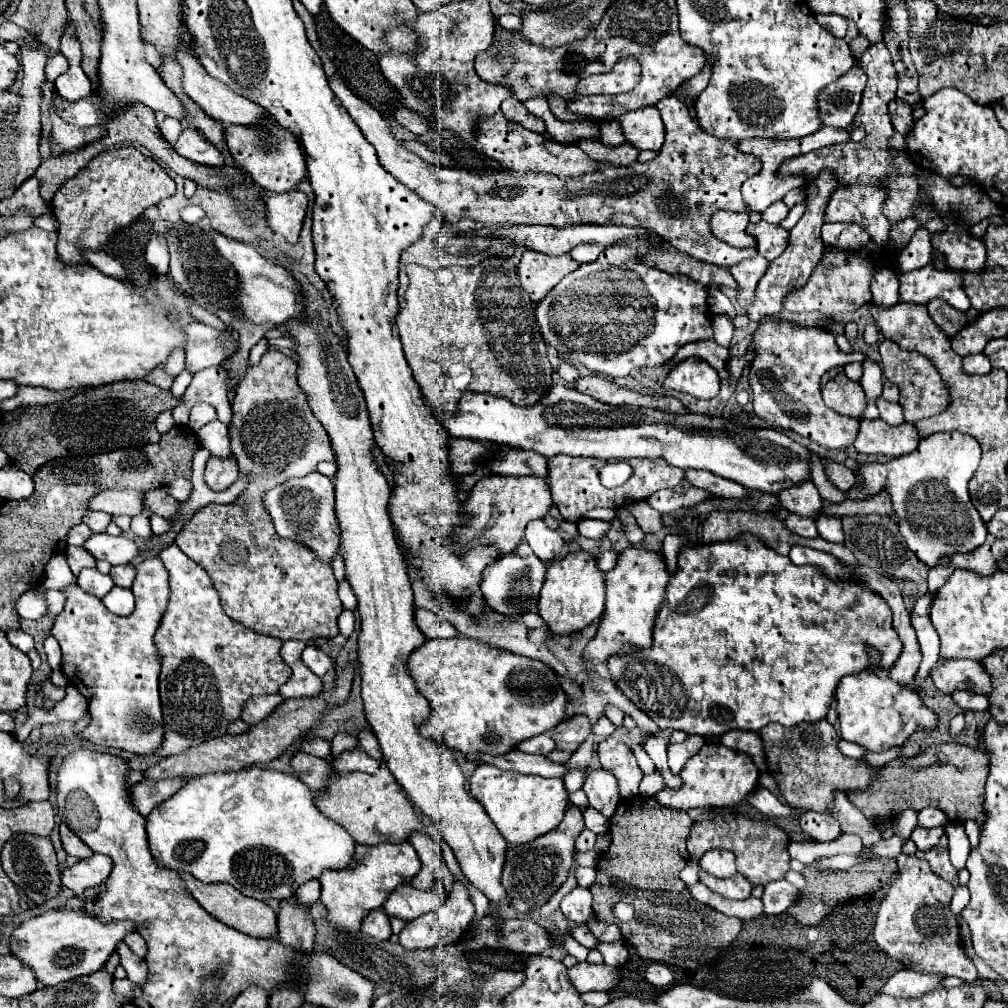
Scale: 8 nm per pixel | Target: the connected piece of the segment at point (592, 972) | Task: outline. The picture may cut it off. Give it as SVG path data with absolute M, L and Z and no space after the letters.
M580 962L574 968L568 970L572 984L580 990L580 994L584 992L608 992L612 990L620 976L618 976L618 968L608 966L608 964L600 964L600 966L592 966L588 962Z

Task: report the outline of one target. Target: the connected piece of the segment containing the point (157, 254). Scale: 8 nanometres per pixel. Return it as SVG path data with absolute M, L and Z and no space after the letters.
M152 238L146 248L146 260L150 267L158 274L168 274L170 255L164 242L158 238Z

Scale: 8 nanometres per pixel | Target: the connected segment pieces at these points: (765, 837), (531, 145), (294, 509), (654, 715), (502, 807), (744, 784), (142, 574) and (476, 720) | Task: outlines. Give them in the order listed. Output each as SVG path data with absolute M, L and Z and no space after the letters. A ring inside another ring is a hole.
M732 810L726 814L714 812L712 818L694 822L694 826L690 828L690 836L688 836L688 852L690 852L692 862L698 862L698 858L706 850L712 850L712 848L730 850L736 856L736 866L738 866L736 870L752 886L766 886L768 882L782 880L786 876L786 872L790 870L788 844L790 844L790 838L782 828L774 826L772 822L762 822L746 814L732 812Z
M502 112L478 122L476 148L480 154L496 160L500 164L500 170L510 176L524 176L528 172L546 172L566 180L566 178L578 178L582 174L590 174L598 170L598 162L592 160L578 144L564 146L552 140L544 140L540 134L530 132L512 120L506 120Z
M312 472L304 478L292 478L264 496L264 506L270 512L276 534L282 538L296 540L298 544L310 548L318 560L332 564L338 544L340 544L340 526L334 514L334 482L320 472Z
M742 538L740 542L714 542L710 548L698 546L698 548L682 550L682 554L678 556L678 570L668 582L666 604L662 604L660 616L656 618L652 648L620 658L610 658L608 670L616 680L616 684L624 690L624 694L628 694L628 698L636 702L636 706L640 706L640 710L644 710L662 730L670 728L670 730L684 730L688 734L706 736L706 734L724 734L736 728L758 732L770 722L778 722L786 728L798 726L802 722L820 722L826 718L830 710L834 690L842 676L864 672L864 670L890 670L898 660L900 652L902 652L902 642L892 626L892 612L876 592L856 582L832 580L818 566L796 566L790 562L790 558L772 554L772 550L756 542L756 538ZM868 648L874 648L880 654L880 660L872 660L866 652Z
M480 764L470 778L470 794L484 806L500 834L510 846L526 844L540 834L556 828L564 818L564 806L568 806L568 792L562 778L526 776L516 772L504 772L488 764Z
M706 742L698 754L694 754L686 766L680 772L682 786L672 790L664 788L654 794L658 802L664 802L668 808L678 808L678 810L690 810L690 808L722 808L722 806L736 806L740 804L756 786L758 786L758 768L754 760L740 750L726 748L720 742Z
M158 556L146 558L138 566L136 580L132 584L132 592L136 596L136 610L130 616L114 616L106 610L100 598L82 592L78 586L66 588L68 594L64 610L58 614L52 636L58 640L62 650L62 672L72 686L76 686L84 698L88 700L90 724L80 732L80 738L90 740L92 744L104 748L120 748L138 756L152 756L160 748L164 740L164 718L158 696L158 674L160 674L160 656L154 648L154 634L160 626L164 610L168 606L170 588L168 588L168 572Z
M460 636L448 640L426 638L426 642L410 654L408 672L414 678L418 692L430 702L430 716L420 726L420 734L462 754L510 752L524 738L532 738L560 724L564 716L564 706L568 702L562 686L556 680L554 670L544 662L524 658L508 650L494 648L490 644L470 638L460 638Z

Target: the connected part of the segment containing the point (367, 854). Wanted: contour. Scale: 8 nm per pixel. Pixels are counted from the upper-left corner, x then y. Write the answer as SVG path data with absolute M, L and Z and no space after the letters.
M404 840L400 844L384 842L380 846L362 846L356 844L354 860L344 870L324 870L320 876L322 884L322 902L328 908L328 918L338 928L358 932L362 918L384 904L388 894L404 884L410 882L420 872L420 858L414 846Z

